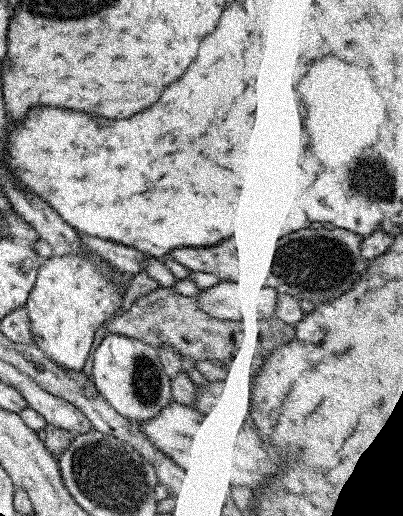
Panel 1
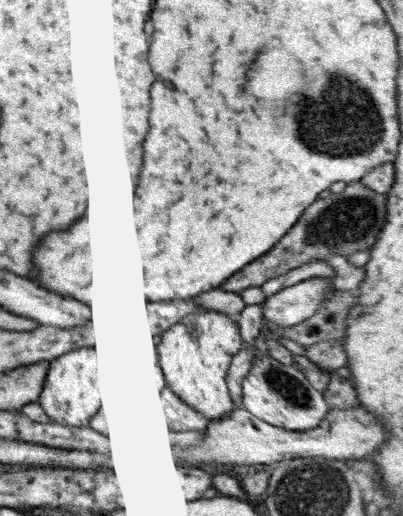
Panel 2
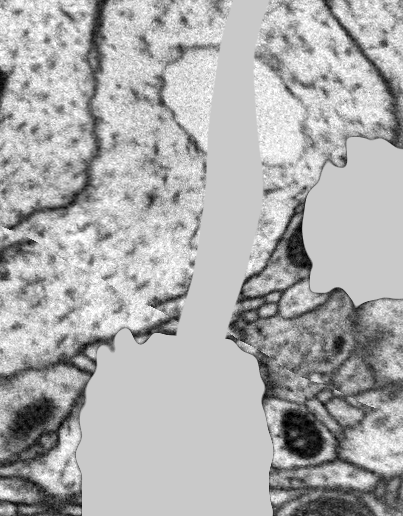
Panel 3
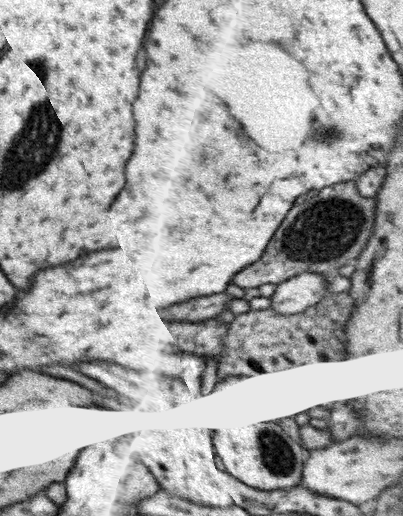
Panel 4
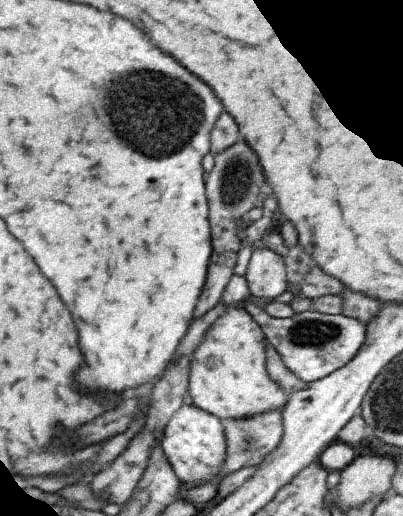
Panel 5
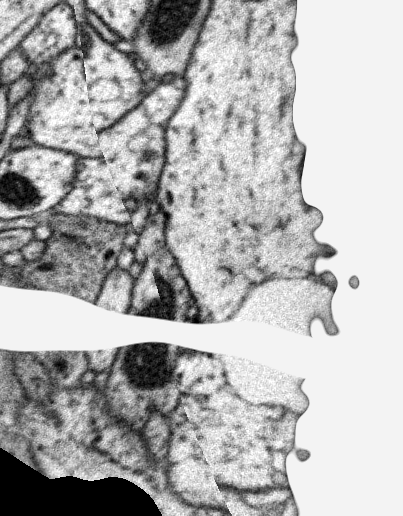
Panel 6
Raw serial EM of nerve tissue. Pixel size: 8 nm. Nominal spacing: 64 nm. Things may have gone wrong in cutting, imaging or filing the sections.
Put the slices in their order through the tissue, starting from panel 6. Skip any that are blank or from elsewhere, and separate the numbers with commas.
6, 3, 4, 1, 2, 5

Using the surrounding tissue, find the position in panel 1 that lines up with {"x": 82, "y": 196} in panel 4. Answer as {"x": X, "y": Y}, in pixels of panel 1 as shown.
{"x": 116, "y": 56}

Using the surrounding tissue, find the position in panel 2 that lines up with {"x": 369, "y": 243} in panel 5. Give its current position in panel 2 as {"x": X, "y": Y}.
{"x": 390, "y": 360}

